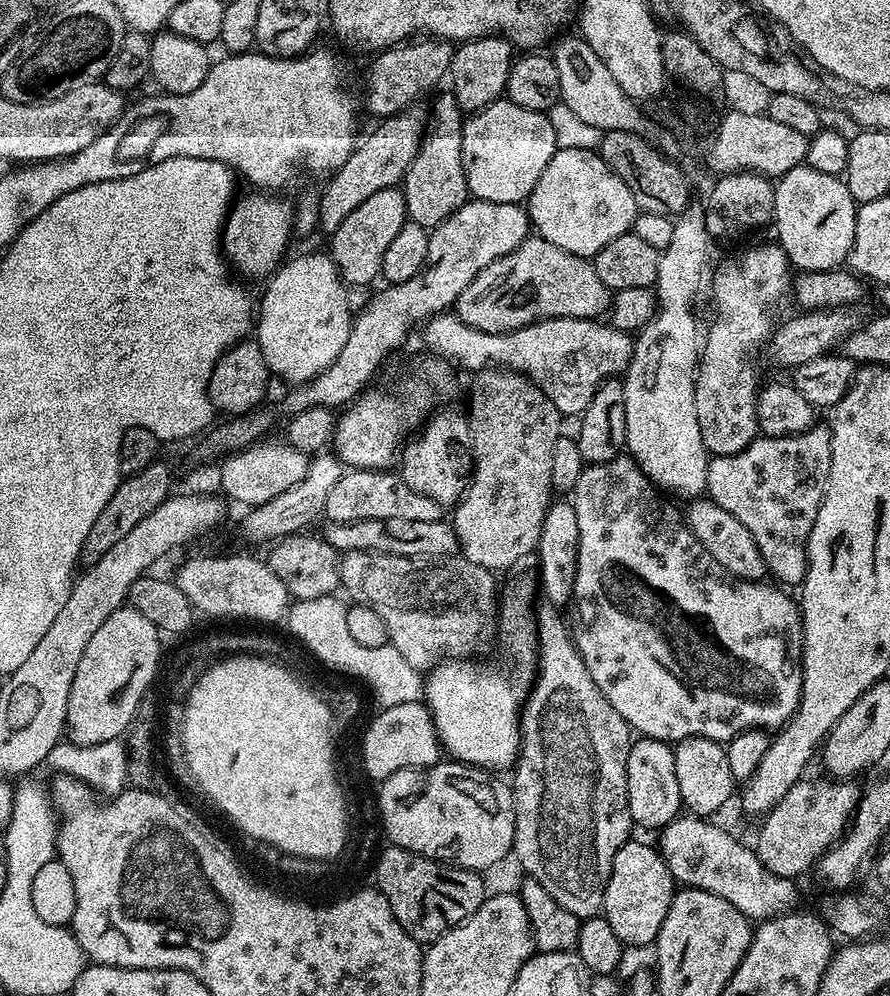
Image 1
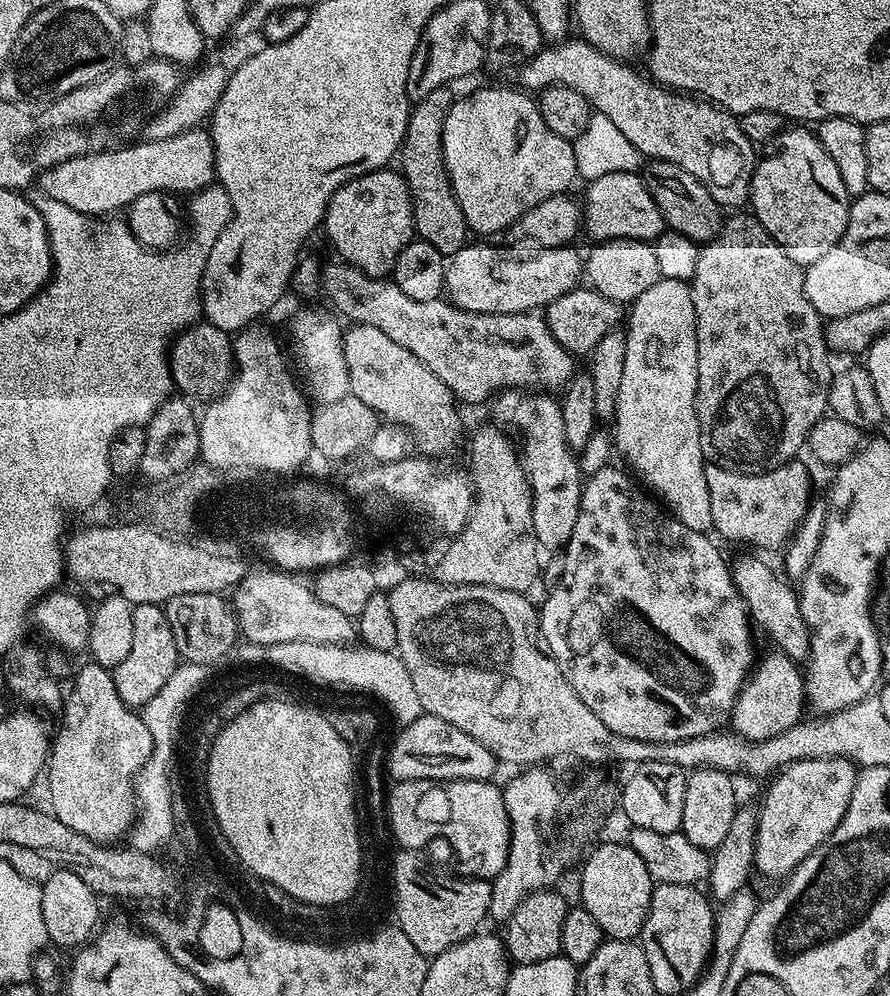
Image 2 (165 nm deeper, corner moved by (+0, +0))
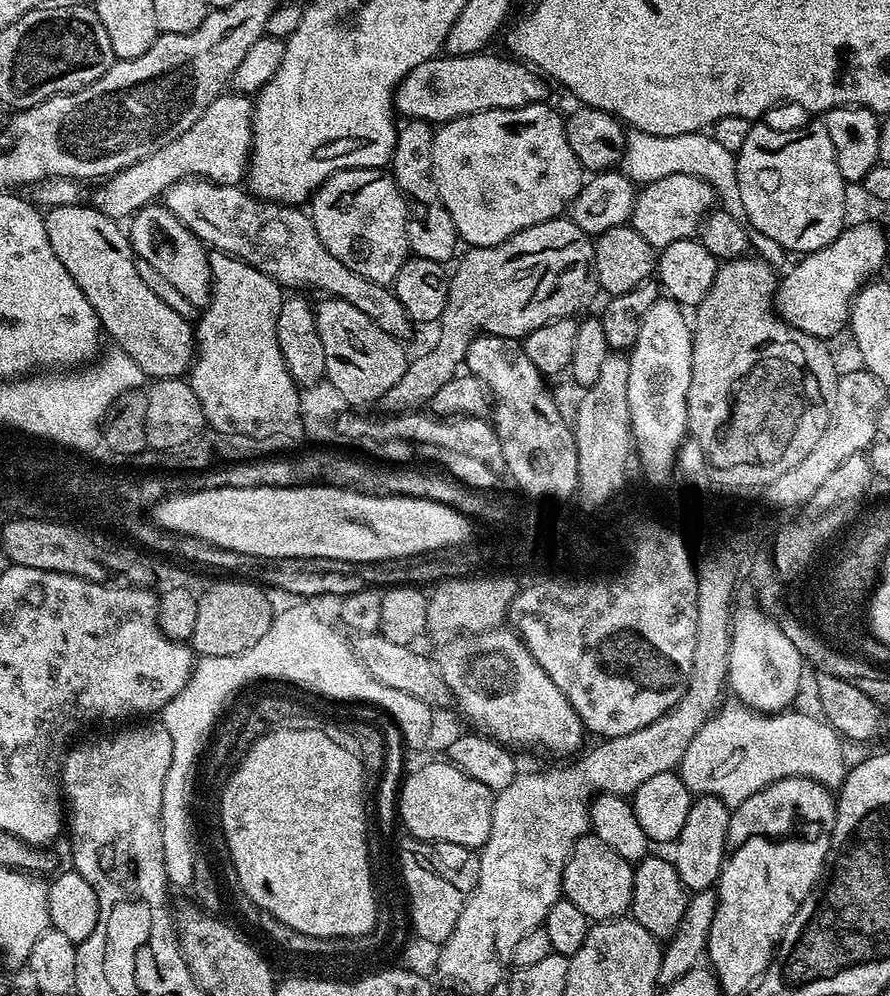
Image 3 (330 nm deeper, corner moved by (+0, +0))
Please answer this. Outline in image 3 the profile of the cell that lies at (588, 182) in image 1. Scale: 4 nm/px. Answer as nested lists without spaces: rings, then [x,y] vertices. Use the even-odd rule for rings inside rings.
[[[670,174],[670,178],[658,178],[658,182],[650,182],[637,191],[630,224],[652,248],[659,250],[670,246],[670,242],[693,239],[701,231],[704,217],[713,211],[717,200],[706,180],[690,174]]]

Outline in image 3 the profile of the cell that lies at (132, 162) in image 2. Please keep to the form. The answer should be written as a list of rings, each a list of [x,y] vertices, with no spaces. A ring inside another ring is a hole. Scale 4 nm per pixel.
[[[222,94],[210,102],[198,122],[194,122],[190,130],[178,134],[174,142],[166,142],[166,146],[154,150],[154,154],[97,183],[90,199],[91,207],[120,222],[123,216],[131,217],[144,205],[163,197],[164,191],[179,180],[207,178],[215,184],[239,185],[245,179],[248,157],[252,155],[253,107],[253,101],[247,95]]]

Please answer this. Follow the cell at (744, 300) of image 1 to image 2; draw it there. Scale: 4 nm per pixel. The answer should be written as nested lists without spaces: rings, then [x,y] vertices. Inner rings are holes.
[[[751,214],[732,216],[729,220],[727,217],[723,221],[720,235],[701,247],[698,266],[694,269],[690,287],[696,311],[698,348],[696,412],[701,432],[701,450],[705,461],[735,472],[768,472],[771,468],[777,468],[790,460],[797,459],[796,451],[807,445],[811,428],[829,411],[828,391],[833,377],[828,361],[830,349],[825,344],[825,325],[814,310],[814,306],[810,306],[810,298],[806,298],[804,268],[793,262],[786,254],[786,250],[782,250],[782,246],[772,241],[770,234],[761,226],[756,216]]]

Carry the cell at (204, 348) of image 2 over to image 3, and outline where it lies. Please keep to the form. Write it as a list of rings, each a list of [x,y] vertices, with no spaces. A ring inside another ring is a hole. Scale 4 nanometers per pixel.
[[[87,203],[67,204],[47,209],[43,213],[46,226],[46,238],[50,238],[50,246],[54,246],[54,254],[58,254],[58,262],[66,266],[70,278],[78,282],[82,294],[86,294],[86,302],[94,310],[100,320],[103,335],[117,340],[119,351],[126,355],[144,371],[145,377],[157,380],[180,378],[191,369],[196,355],[196,338],[193,325],[176,308],[171,308],[150,285],[144,281],[140,273],[141,265],[133,255],[129,233],[117,221]]]

